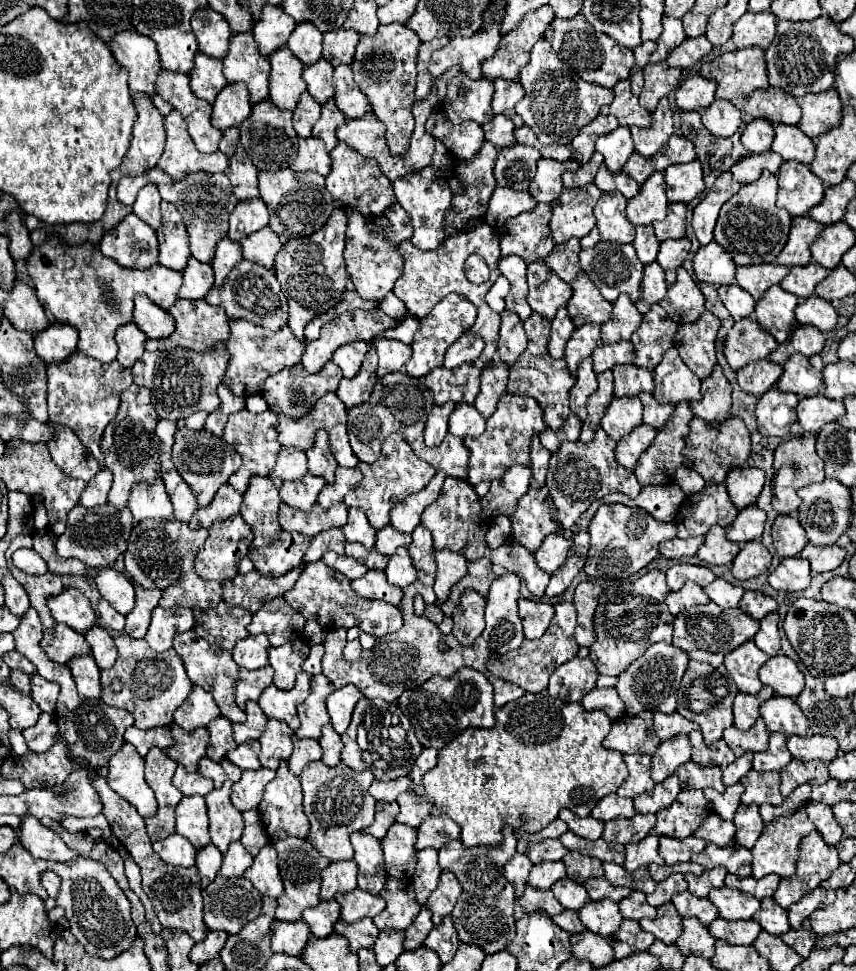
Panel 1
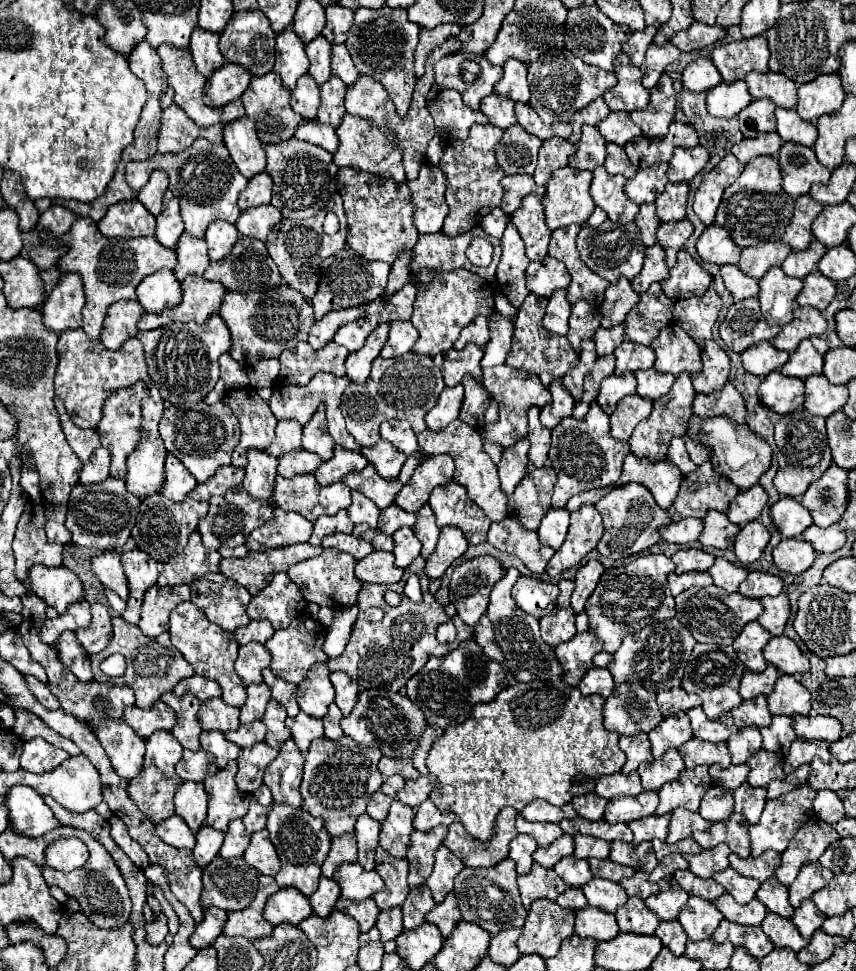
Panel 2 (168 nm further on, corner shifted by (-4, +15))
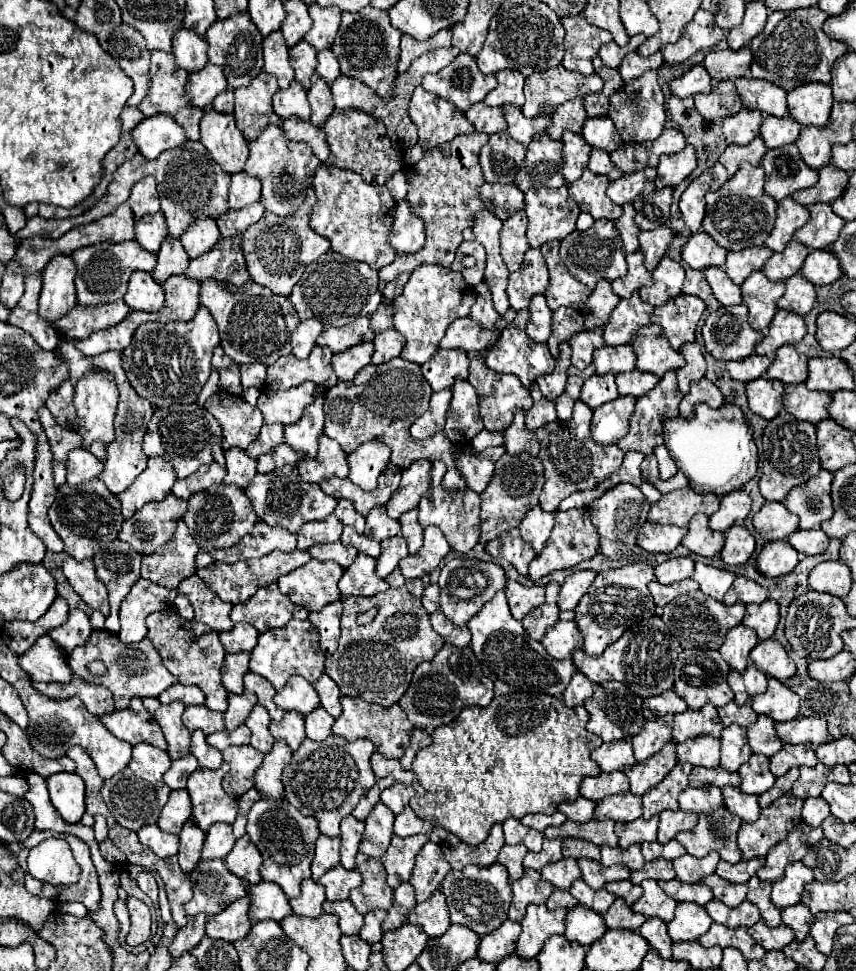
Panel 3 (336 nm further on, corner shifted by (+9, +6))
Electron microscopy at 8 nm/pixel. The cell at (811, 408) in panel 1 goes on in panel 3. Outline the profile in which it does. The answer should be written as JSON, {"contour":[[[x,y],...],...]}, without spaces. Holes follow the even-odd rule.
{"contour":[[[805,383],[785,385],[783,405],[799,421],[809,421],[815,425],[815,423],[827,419],[829,403],[831,403],[831,395],[827,395],[823,391],[811,391],[805,387]]]}

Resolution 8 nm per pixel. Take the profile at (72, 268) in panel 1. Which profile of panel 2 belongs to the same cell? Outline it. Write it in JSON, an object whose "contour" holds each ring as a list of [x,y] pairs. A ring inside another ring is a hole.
{"contour":[[[78,218],[70,232],[66,232],[60,238],[54,238],[48,232],[40,232],[42,240],[60,240],[68,244],[68,252],[60,258],[58,270],[64,272],[78,272],[84,280],[84,292],[86,292],[86,306],[84,306],[84,332],[100,340],[102,322],[106,316],[106,310],[110,304],[120,300],[134,300],[136,298],[136,286],[140,280],[152,272],[158,272],[160,268],[174,268],[176,266],[176,252],[170,248],[164,248],[154,236],[146,238],[106,238],[100,234],[94,220]]]}

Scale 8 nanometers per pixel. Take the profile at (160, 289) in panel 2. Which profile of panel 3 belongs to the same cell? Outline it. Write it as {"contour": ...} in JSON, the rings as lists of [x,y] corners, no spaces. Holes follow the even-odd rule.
{"contour":[[[139,271],[131,275],[125,303],[135,311],[159,311],[165,305],[165,293],[163,287],[153,281],[151,273]]]}

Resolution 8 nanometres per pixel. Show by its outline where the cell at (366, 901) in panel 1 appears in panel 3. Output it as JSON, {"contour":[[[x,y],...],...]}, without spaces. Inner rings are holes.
{"contour":[[[341,865],[329,869],[317,883],[321,883],[327,891],[327,901],[343,901],[349,899],[351,889],[361,885],[361,875],[357,871],[347,871]]]}

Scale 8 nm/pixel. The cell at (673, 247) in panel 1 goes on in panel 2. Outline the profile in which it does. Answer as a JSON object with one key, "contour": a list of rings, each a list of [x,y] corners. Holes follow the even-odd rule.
{"contour":[[[688,218],[684,220],[672,220],[672,222],[662,222],[658,228],[658,244],[666,252],[666,264],[672,268],[676,264],[676,254],[684,246],[684,242],[692,234],[692,222]]]}

